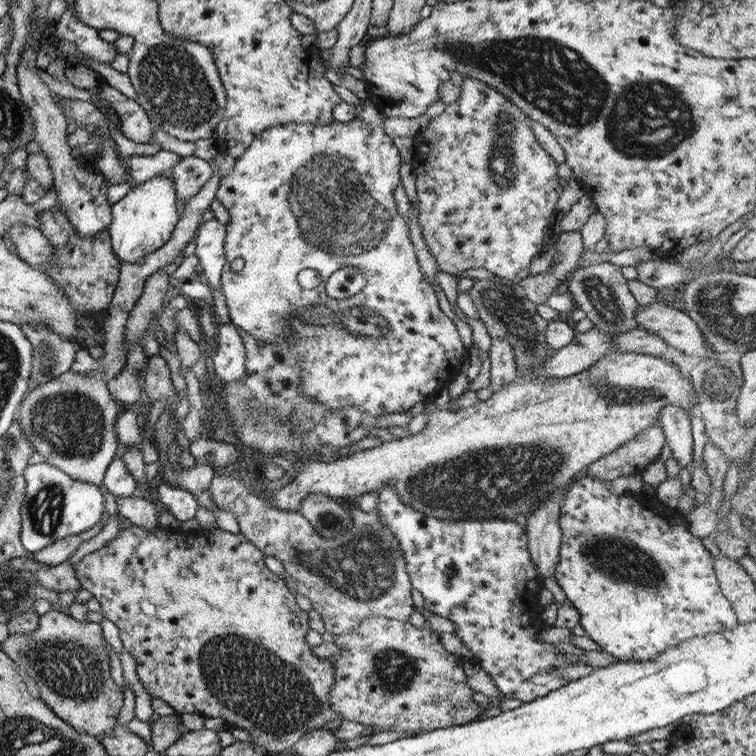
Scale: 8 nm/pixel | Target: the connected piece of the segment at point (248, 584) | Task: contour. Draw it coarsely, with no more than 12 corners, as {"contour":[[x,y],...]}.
{"contour":[[131,526],[74,571],[152,699],[266,755],[343,722],[241,532]]}

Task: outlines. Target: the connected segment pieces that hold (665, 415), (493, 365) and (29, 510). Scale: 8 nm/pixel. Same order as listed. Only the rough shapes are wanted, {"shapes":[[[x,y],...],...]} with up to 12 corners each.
{"shapes":[[[677,405],[662,406],[657,424],[672,457],[691,471],[691,425]],[[490,339],[490,387],[517,378],[507,341]],[[27,465],[20,542],[35,553],[100,522],[97,485]]]}

